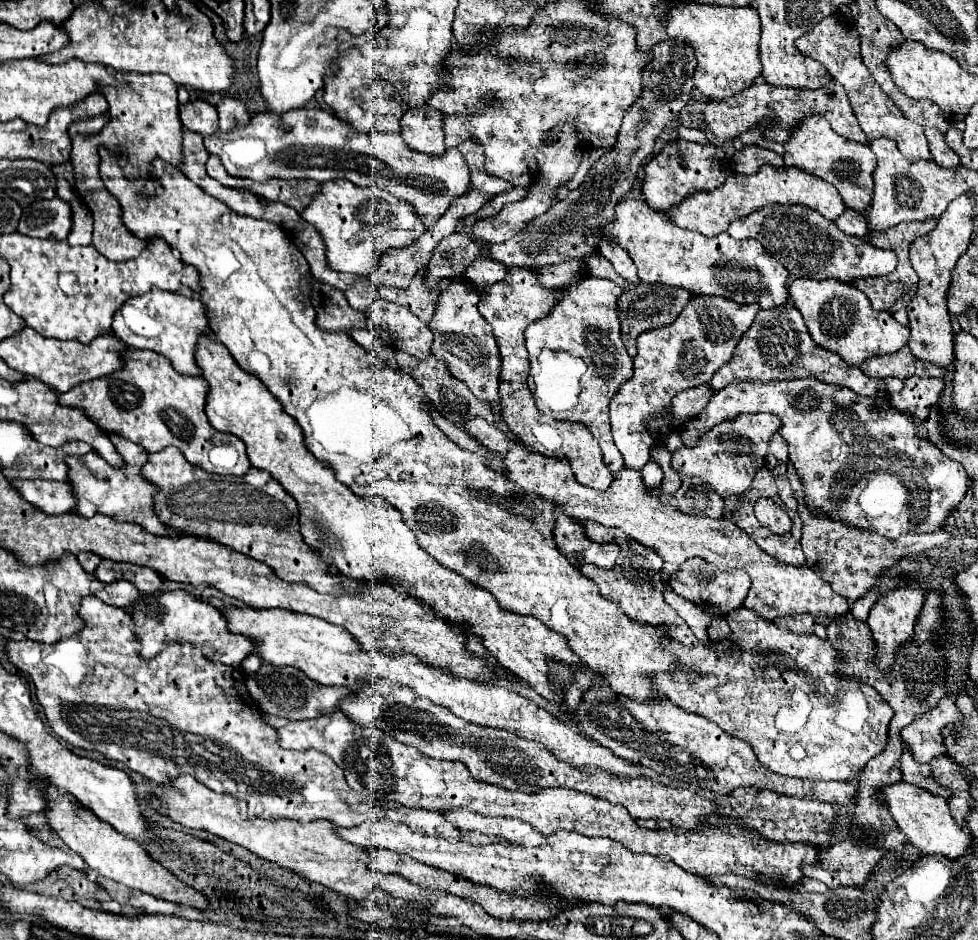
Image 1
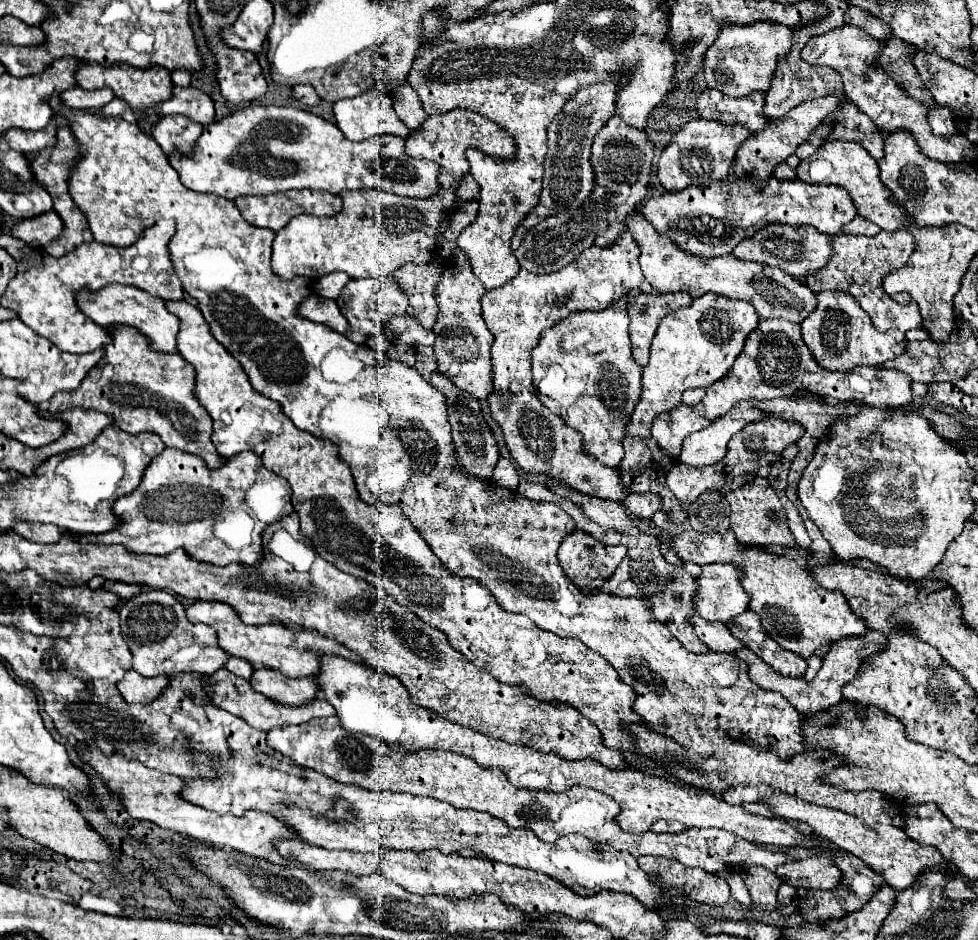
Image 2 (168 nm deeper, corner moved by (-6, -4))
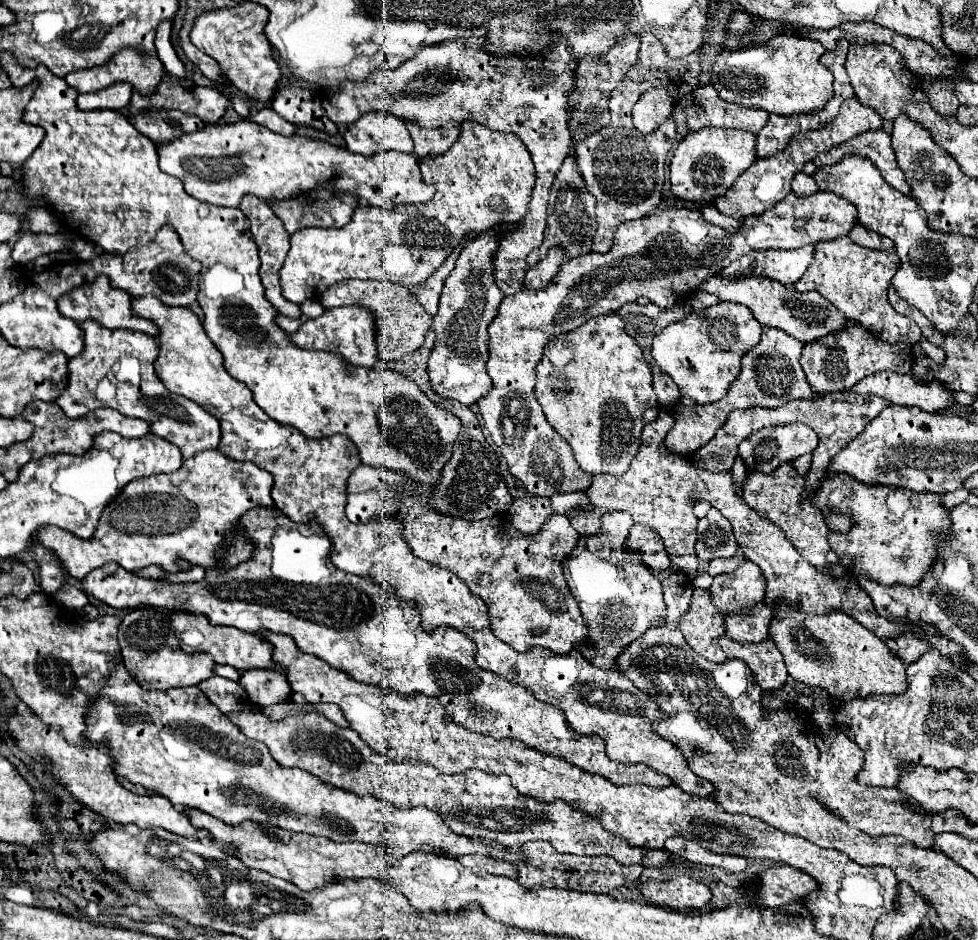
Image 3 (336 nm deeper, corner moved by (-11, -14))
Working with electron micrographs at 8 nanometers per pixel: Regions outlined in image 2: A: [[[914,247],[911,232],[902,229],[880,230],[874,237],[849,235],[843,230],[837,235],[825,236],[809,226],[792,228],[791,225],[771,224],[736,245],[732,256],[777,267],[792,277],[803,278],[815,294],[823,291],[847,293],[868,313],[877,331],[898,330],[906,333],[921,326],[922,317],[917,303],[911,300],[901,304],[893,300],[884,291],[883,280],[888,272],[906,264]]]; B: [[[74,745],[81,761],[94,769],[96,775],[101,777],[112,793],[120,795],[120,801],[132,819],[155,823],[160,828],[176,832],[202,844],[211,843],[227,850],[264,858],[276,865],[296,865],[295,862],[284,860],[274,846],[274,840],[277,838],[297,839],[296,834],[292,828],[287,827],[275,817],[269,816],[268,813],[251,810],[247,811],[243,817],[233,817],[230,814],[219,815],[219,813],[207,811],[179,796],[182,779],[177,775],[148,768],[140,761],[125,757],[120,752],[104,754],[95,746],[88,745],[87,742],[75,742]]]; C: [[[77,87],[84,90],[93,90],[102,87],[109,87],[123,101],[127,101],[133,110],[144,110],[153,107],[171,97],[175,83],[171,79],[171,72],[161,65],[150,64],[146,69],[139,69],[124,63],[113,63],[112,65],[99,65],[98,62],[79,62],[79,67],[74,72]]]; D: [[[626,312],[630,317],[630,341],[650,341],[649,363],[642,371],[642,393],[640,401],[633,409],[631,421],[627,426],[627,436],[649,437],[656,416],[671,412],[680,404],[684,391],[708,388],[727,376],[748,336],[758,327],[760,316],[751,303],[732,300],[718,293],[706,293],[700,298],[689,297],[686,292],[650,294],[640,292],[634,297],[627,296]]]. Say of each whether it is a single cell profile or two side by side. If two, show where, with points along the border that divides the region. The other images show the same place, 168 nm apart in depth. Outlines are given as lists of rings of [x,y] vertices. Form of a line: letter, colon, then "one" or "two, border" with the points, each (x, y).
A: two, border (831, 236), (831, 252), (828, 259), (814, 272), (808, 273), (803, 278)
B: one
C: one
D: two, border (693, 298), (685, 306), (673, 309), (657, 325), (657, 329), (651, 338), (652, 342)

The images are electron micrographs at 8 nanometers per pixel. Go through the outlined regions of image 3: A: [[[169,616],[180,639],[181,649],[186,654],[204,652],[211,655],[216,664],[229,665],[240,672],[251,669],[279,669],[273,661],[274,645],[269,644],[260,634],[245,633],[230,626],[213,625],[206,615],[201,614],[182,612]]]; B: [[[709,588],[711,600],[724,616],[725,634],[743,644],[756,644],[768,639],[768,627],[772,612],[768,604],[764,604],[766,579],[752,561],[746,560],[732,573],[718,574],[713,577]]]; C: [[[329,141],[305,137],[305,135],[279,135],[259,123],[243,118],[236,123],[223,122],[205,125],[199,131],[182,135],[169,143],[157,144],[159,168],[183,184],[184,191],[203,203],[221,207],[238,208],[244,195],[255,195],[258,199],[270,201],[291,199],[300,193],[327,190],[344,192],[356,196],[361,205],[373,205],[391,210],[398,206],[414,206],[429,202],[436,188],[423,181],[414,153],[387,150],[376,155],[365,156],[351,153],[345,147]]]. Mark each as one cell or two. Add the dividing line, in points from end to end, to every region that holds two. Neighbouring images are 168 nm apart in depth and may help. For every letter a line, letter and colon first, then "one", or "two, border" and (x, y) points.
A: one
B: two, border (763, 603), (757, 603), (748, 610), (724, 618)
C: one

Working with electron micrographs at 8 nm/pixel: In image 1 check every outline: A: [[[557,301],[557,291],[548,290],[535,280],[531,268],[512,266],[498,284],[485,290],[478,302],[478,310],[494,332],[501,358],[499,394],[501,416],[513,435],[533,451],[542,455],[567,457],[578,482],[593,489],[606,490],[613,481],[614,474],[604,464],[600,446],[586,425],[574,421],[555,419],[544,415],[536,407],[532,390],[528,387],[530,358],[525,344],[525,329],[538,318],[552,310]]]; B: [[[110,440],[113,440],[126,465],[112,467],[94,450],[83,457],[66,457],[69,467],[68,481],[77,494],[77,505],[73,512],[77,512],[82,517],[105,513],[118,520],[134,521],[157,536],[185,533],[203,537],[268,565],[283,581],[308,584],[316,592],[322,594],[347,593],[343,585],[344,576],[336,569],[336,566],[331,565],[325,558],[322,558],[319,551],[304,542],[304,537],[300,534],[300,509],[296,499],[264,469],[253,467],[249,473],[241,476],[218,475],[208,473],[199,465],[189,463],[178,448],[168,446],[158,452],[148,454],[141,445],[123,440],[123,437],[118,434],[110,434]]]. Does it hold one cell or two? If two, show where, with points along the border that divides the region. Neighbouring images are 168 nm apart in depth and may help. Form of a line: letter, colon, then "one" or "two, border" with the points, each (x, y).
A: one
B: two, border (149, 454), (144, 461), (141, 474), (158, 488), (155, 500), (157, 516), (176, 532)

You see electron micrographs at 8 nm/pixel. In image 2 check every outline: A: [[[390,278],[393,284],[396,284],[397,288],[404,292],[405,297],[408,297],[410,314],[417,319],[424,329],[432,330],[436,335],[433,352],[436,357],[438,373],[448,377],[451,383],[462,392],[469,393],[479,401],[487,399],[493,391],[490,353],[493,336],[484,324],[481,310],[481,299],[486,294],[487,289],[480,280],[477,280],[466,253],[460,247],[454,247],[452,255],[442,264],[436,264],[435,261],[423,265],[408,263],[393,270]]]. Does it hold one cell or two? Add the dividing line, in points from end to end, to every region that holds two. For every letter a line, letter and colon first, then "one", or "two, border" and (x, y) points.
A: two, border (442, 264), (441, 273), (434, 288), (436, 319), (432, 329)

